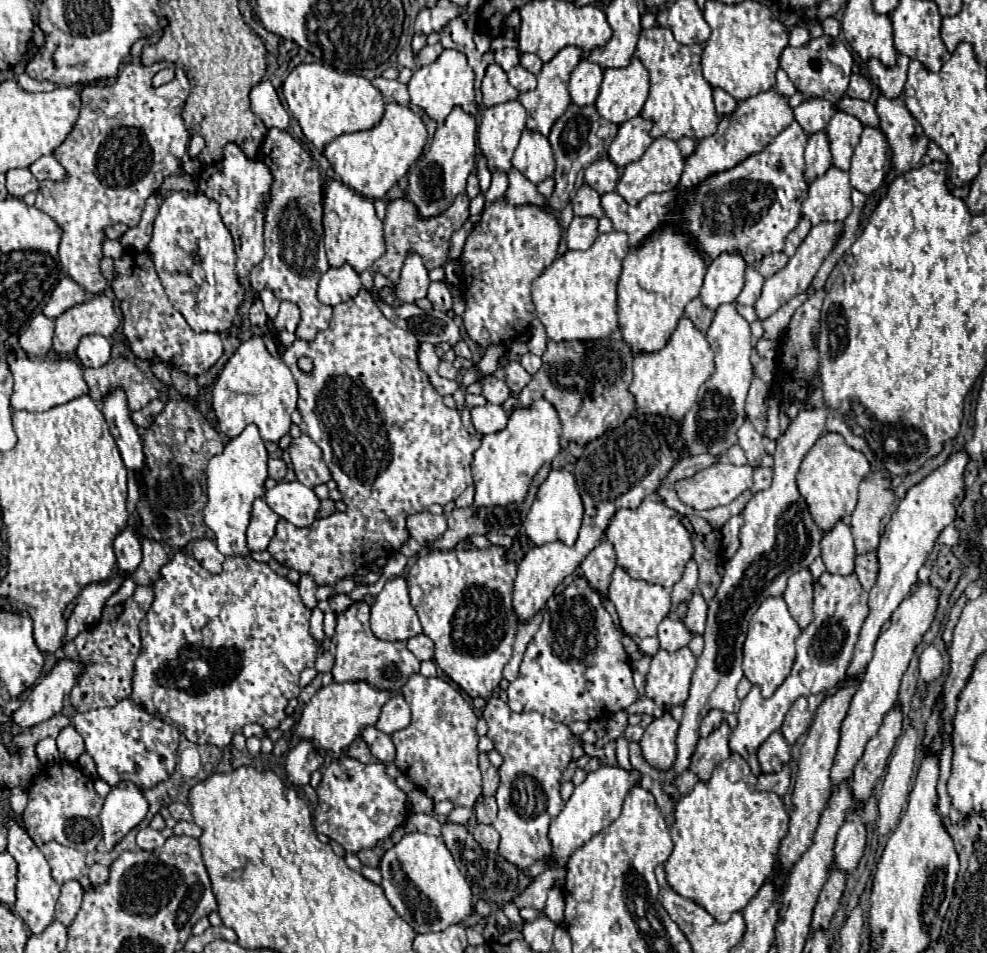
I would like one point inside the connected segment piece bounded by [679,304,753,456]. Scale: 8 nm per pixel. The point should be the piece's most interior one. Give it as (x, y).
(711, 425)

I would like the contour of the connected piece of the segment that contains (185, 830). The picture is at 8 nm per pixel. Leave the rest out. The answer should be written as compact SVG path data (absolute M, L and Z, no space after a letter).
M177 822L177 826L173 828L173 832L175 832L177 836L185 834L185 836L191 836L191 838L199 838L203 830L201 830L195 822Z

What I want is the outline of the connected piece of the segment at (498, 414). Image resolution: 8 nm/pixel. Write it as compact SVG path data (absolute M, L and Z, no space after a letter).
M485 404L479 408L471 408L471 420L479 434L493 434L503 430L507 426L507 418L509 416L503 410L503 406Z

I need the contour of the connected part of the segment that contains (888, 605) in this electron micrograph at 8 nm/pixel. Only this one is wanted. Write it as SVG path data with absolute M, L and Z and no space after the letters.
M961 450L949 456L949 460L939 466L935 472L931 472L925 480L909 488L907 496L899 502L891 522L885 528L885 534L881 536L881 544L877 548L879 554L879 578L877 584L869 592L869 616L863 624L863 630L859 634L857 642L857 652L851 660L851 666L847 670L847 680L861 678L863 670L867 668L869 660L873 658L873 646L877 636L881 634L881 626L891 618L893 610L903 602L903 598L909 594L911 586L917 582L917 572L921 566L925 566L927 556L931 554L935 540L939 532L951 524L957 516L957 506L955 498L965 494L965 464L969 462L969 456Z

